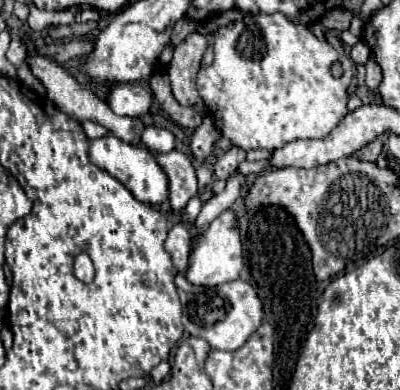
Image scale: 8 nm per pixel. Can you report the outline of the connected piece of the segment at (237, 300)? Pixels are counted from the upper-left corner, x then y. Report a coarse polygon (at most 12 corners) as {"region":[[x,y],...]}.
{"region":[[183,274],[183,328],[217,350],[241,348],[263,320],[245,280],[215,288]]}

